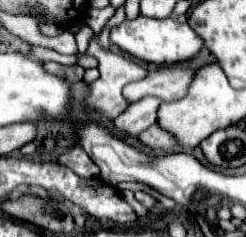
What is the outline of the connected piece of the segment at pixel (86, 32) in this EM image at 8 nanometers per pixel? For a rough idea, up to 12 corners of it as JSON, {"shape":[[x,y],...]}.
{"shape":[[85,28],[77,32],[79,52],[85,52],[95,38],[93,30]]}

